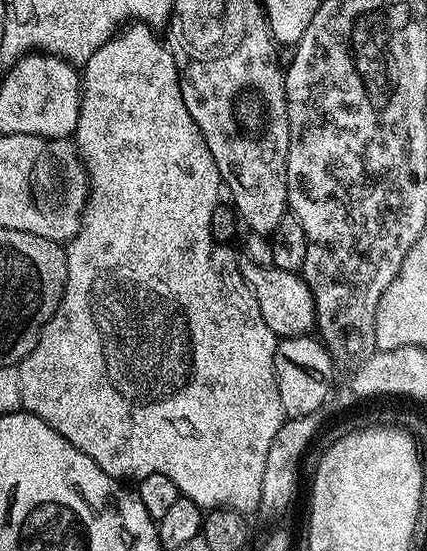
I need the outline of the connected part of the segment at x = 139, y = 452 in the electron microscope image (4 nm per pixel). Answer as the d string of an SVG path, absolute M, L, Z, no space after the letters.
M131 22L129 25L123 26L115 34L114 38L109 39L104 45L100 45L100 49L96 49L96 53L92 53L92 57L88 57L88 61L81 68L82 100L80 101L80 117L76 121L76 129L72 139L78 148L78 154L82 156L82 161L86 165L86 174L90 177L92 205L87 206L83 214L82 228L80 228L78 234L69 243L65 244L66 288L62 294L60 305L56 309L54 316L44 325L32 353L28 353L28 357L24 357L22 362L17 364L20 385L22 386L22 407L32 412L36 417L40 417L52 429L56 429L56 433L60 433L60 437L64 437L72 445L76 445L76 449L80 449L80 453L92 457L92 461L96 461L96 465L100 469L104 469L104 473L108 473L114 479L137 481L148 477L152 473L160 473L164 477L168 477L168 481L172 481L172 485L176 485L181 498L190 499L198 507L203 509L229 507L231 511L257 512L262 501L260 481L264 481L264 461L268 457L268 448L272 445L272 437L276 437L280 425L286 419L284 409L280 405L280 393L276 389L276 377L274 376L274 354L278 348L278 339L272 333L272 329L268 329L268 325L264 325L264 317L260 317L260 305L256 305L256 297L244 281L240 259L234 256L233 246L227 245L225 242L215 242L213 233L210 232L212 211L220 202L218 190L221 192L224 184L218 172L216 161L212 161L212 153L208 153L208 145L204 141L202 131L196 125L196 121L192 121L192 117L184 105L184 97L180 93L180 85L178 84L176 61L172 57L170 48L159 36L158 40L154 35L157 35L155 28L145 23Z

